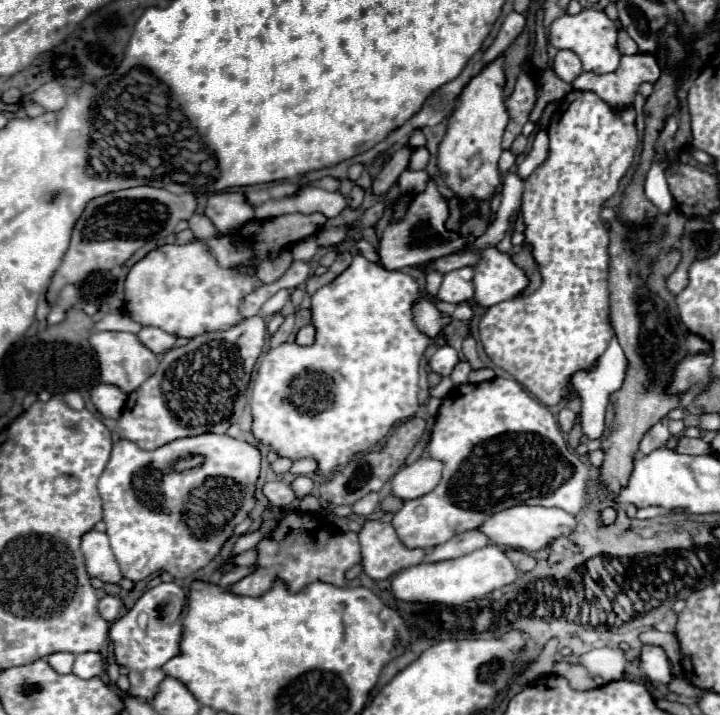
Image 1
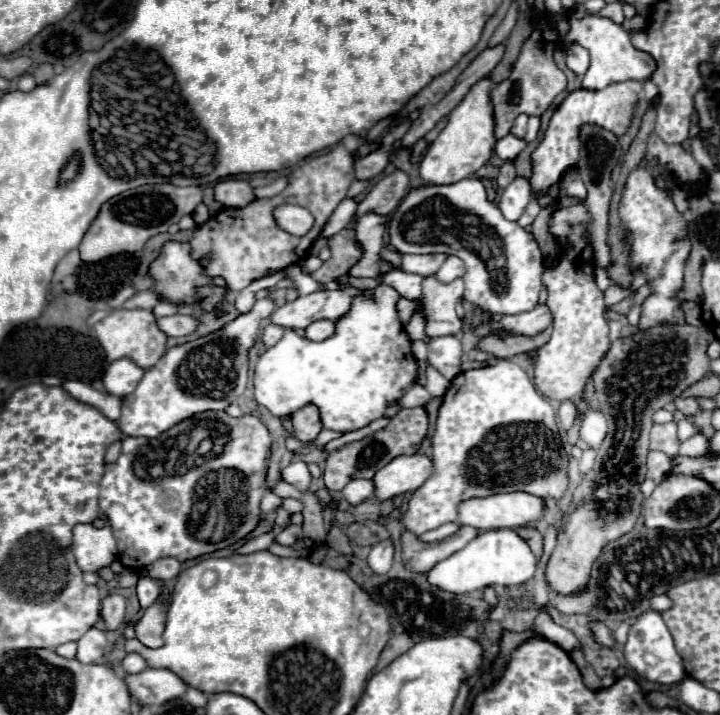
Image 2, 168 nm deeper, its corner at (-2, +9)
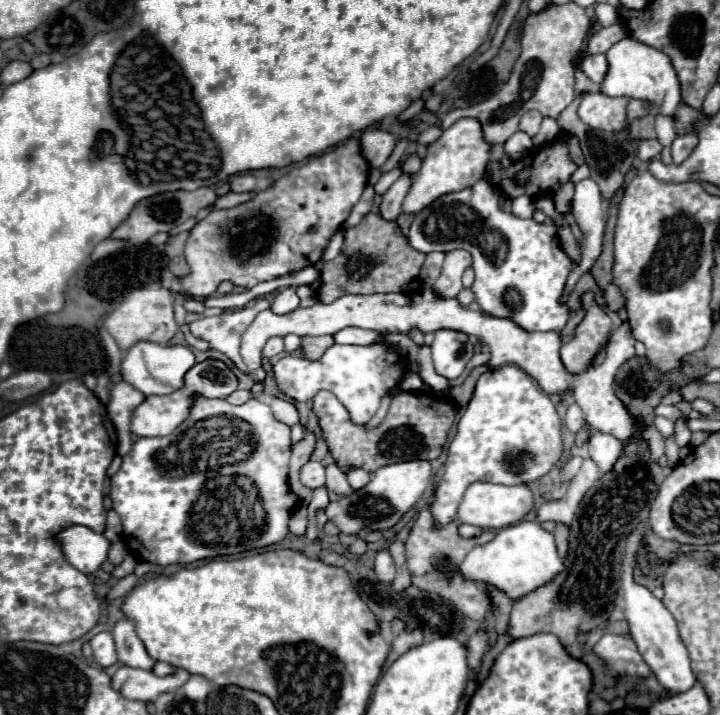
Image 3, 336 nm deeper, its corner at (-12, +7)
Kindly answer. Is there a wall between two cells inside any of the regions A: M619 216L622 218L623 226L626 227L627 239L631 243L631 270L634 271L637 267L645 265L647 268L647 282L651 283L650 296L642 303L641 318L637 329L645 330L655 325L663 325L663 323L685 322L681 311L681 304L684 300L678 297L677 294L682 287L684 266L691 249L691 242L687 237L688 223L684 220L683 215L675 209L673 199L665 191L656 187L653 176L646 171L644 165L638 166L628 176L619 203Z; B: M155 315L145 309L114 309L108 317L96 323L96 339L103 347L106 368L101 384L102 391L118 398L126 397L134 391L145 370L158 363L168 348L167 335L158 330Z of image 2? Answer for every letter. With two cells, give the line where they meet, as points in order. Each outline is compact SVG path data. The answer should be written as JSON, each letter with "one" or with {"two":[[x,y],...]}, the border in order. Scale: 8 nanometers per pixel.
{"A":"one","B":{"two":[[107,363],[126,357],[144,370]]}}

